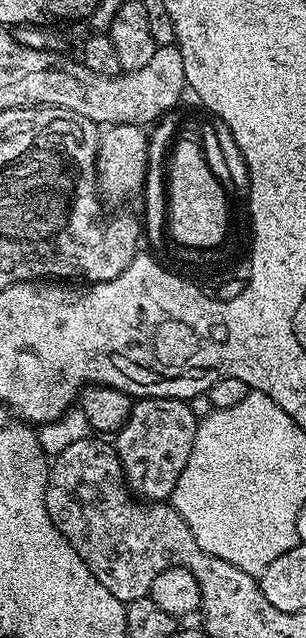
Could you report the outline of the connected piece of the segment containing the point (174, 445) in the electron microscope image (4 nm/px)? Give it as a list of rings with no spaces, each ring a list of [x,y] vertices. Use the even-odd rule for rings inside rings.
[[[145,396],[133,403],[125,425],[115,433],[116,453],[124,467],[124,478],[128,487],[137,497],[149,502],[164,502],[171,497],[174,486],[190,458],[190,450],[196,437],[196,415],[183,400],[172,400],[168,396]]]

